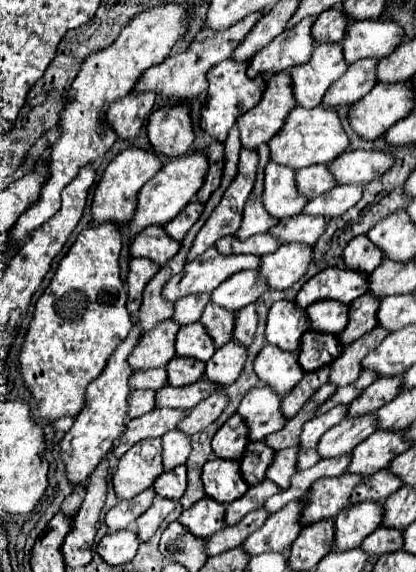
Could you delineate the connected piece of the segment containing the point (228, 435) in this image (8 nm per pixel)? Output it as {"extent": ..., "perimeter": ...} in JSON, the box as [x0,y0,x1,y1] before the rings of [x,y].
{"extent":[212,413,248,461],"perimeter":[[[236,413],[214,435],[212,451],[220,459],[238,461],[238,457],[242,457],[244,453],[246,443],[248,443],[248,427],[244,425],[242,417]]]}

